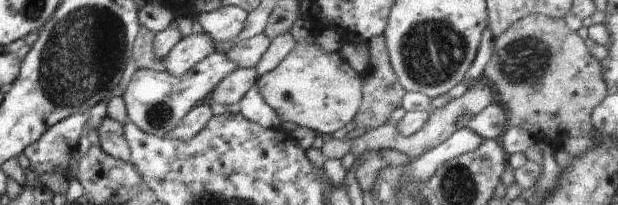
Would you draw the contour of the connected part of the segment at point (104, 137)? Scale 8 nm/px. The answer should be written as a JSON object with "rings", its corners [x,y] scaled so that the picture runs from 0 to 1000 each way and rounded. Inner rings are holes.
{"rings":[[[173,566],[157,629],[162,717],[183,771],[210,790],[210,722],[202,663],[201,610]]]}

